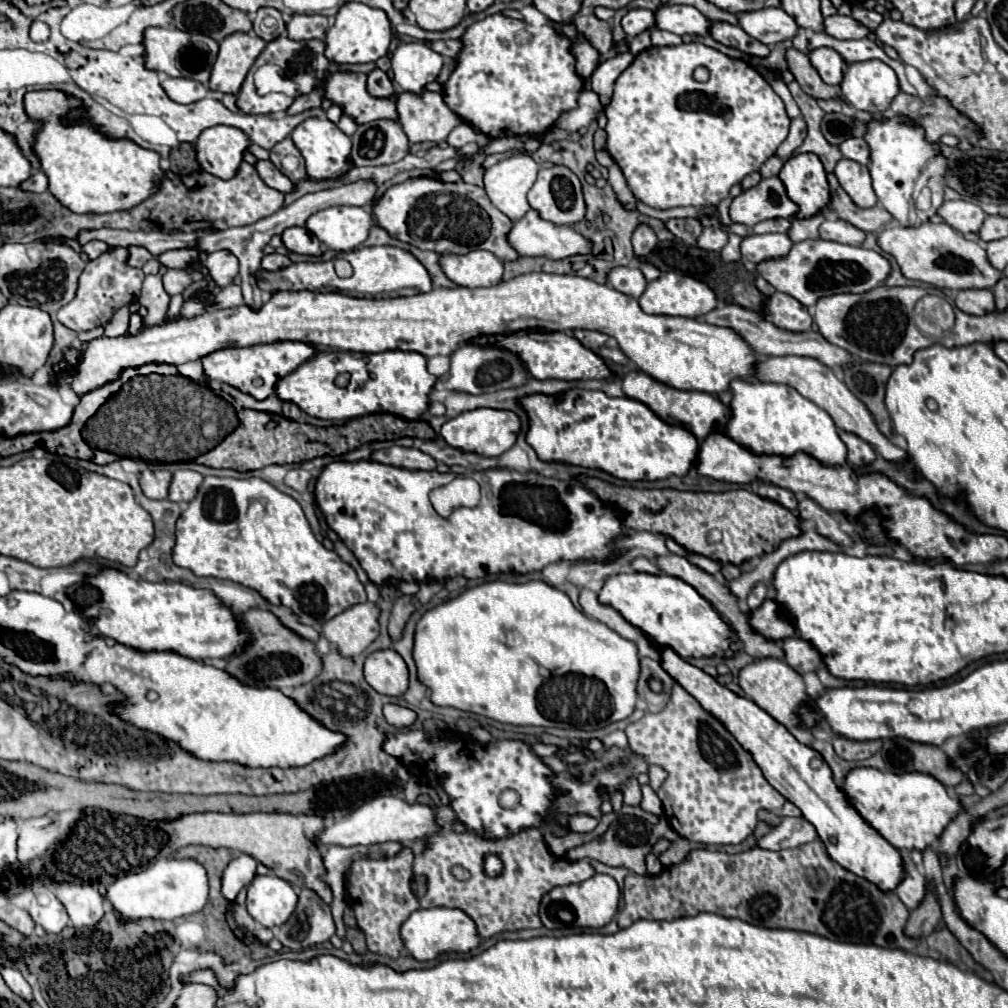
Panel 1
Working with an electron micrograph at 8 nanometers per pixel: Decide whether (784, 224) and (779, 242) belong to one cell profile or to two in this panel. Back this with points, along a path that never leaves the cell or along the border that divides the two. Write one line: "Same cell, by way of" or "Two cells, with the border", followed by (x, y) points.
Two cells, with the border (751, 231), (755, 232), (755, 234), (766, 234), (767, 232), (778, 232), (788, 234)

